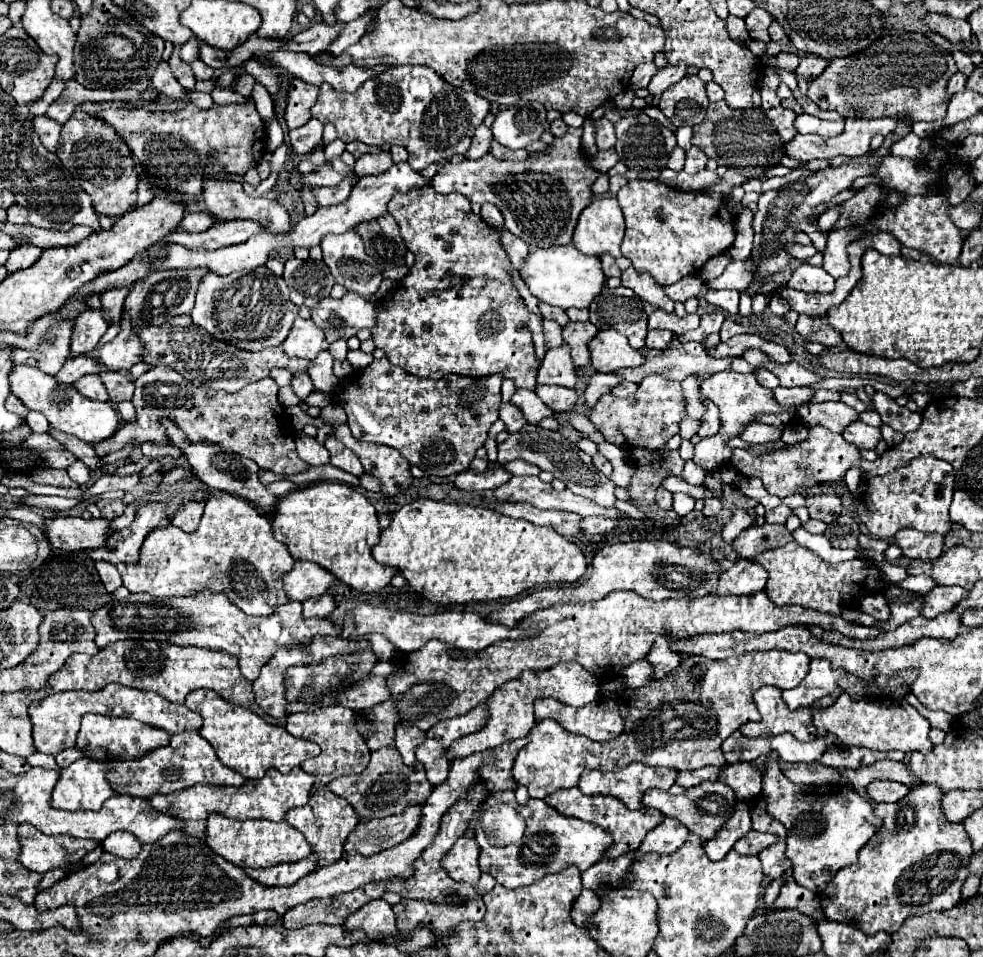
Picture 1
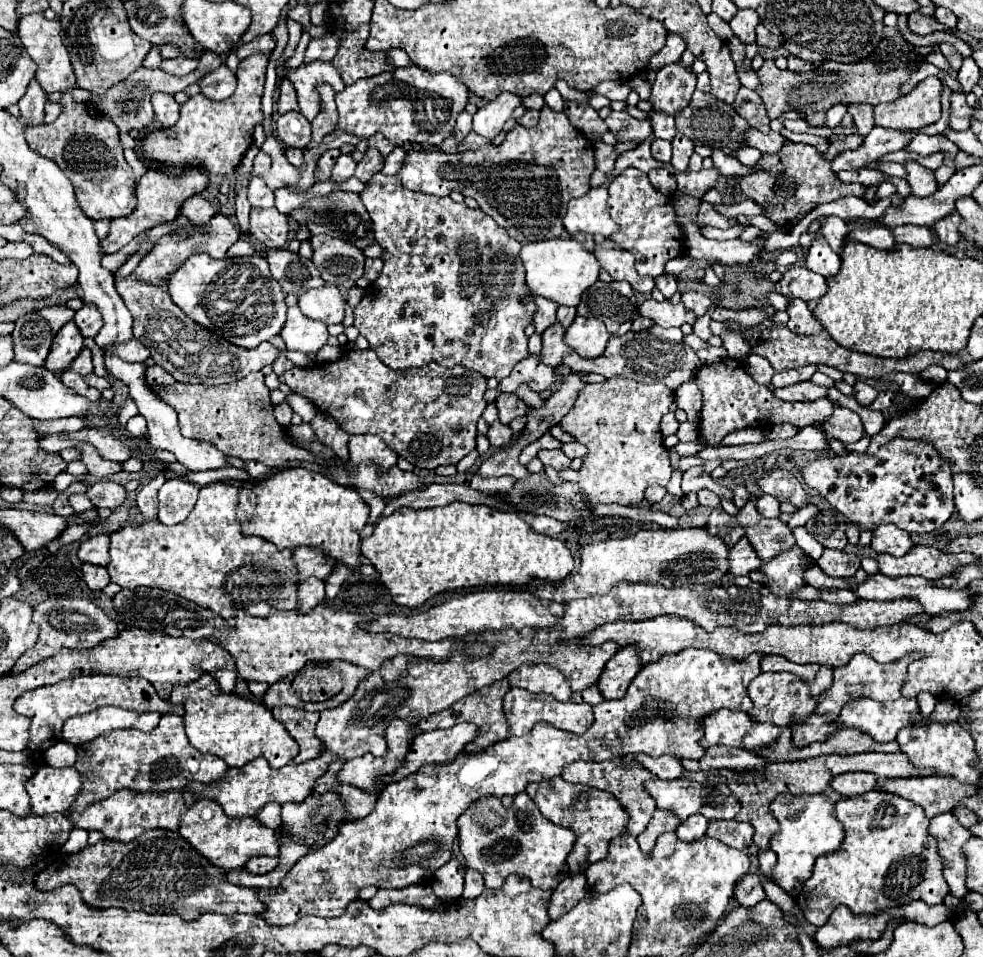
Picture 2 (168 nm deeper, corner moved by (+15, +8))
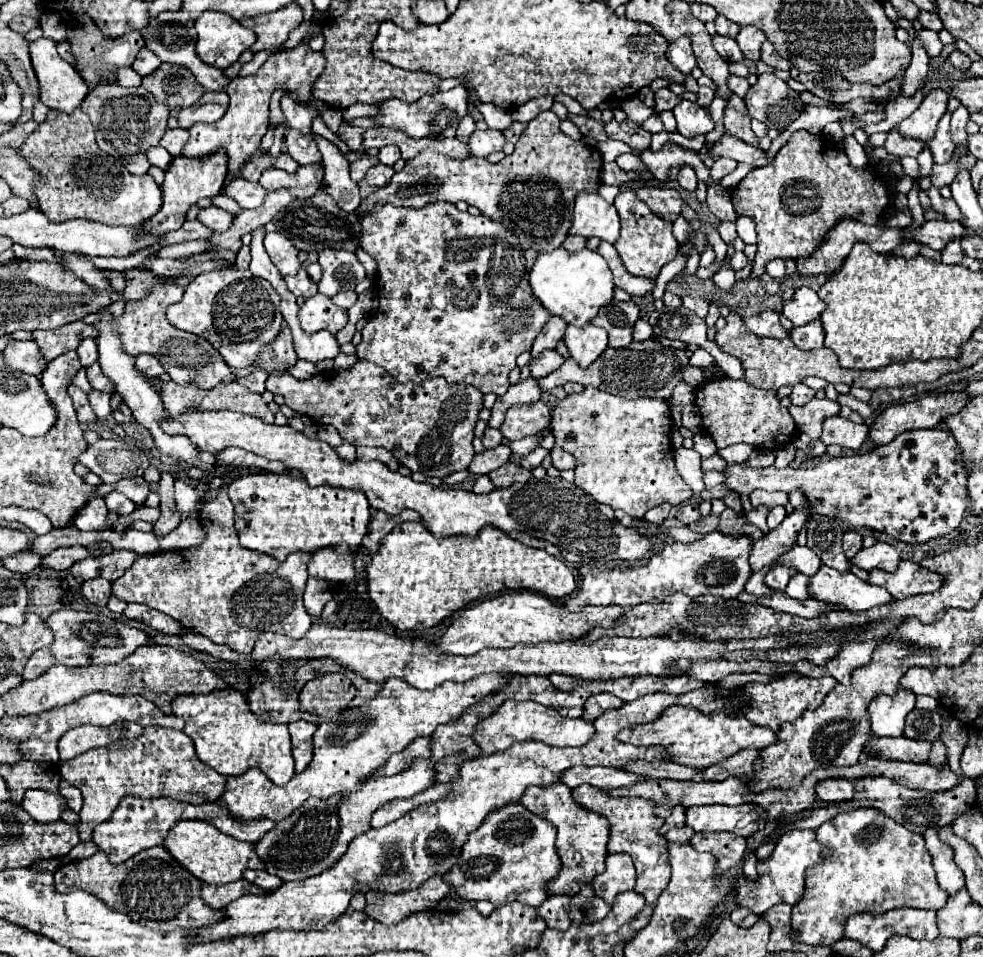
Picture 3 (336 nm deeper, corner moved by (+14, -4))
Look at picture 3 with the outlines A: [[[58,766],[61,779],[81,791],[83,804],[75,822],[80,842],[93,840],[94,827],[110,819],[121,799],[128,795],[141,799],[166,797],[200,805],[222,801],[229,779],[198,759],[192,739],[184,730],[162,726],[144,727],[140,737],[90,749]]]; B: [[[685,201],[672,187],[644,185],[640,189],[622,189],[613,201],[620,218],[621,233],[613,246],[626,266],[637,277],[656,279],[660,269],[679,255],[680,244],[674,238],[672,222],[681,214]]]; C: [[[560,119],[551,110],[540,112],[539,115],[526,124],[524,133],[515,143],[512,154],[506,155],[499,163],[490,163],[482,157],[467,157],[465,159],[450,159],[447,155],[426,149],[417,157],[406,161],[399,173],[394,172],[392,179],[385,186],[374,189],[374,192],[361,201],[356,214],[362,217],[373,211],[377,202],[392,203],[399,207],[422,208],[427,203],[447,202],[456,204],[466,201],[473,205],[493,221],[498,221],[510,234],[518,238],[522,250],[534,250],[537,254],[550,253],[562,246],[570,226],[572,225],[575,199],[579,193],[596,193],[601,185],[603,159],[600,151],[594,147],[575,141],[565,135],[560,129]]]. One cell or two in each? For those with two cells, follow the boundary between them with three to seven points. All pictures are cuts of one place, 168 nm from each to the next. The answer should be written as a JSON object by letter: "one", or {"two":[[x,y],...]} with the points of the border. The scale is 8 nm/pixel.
{"A":"one","B":{"two":[[637,191],[637,196],[647,206],[656,214],[671,222]]},"C":"one"}

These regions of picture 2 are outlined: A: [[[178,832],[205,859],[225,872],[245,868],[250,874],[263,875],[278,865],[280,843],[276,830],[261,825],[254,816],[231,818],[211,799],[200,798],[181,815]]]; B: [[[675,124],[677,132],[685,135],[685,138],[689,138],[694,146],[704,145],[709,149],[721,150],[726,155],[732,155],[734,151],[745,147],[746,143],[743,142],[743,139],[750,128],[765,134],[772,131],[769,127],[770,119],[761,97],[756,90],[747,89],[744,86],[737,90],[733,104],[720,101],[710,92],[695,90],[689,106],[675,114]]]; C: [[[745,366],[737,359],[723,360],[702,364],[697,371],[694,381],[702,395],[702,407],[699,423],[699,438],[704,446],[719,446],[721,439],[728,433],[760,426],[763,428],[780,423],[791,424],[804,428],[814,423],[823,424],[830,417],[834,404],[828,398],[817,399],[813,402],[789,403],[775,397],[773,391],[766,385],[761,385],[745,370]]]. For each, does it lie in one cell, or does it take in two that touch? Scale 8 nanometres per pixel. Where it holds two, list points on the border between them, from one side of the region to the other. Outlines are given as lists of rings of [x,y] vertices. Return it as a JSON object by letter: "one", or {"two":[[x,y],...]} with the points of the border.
{"A":{"two":[[277,857],[255,855],[244,867]]},"B":{"two":[[732,104],[732,108],[750,127]]},"C":"one"}

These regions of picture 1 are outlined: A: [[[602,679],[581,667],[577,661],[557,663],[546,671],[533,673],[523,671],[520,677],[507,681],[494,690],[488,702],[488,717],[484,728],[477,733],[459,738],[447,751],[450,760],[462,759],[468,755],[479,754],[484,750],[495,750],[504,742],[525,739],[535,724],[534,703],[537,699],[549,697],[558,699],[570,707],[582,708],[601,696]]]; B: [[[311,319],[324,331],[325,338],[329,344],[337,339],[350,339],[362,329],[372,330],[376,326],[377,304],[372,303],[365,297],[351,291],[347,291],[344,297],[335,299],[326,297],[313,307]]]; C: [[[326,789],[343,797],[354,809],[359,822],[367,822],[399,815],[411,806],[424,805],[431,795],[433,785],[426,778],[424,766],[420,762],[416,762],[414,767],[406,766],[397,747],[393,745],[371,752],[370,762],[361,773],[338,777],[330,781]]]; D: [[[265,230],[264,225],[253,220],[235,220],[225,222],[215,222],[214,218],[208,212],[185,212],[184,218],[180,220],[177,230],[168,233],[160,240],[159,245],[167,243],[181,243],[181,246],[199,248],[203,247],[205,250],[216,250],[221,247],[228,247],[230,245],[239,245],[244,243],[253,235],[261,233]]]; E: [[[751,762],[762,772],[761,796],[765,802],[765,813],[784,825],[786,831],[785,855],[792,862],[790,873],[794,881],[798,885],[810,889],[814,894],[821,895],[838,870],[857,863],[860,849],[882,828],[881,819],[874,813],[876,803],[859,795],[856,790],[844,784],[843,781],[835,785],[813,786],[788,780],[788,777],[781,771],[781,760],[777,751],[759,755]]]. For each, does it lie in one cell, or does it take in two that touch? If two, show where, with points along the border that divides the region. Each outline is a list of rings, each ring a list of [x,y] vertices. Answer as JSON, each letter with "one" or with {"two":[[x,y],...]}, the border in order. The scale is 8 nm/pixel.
{"A":"one","B":"one","C":"one","D":{"two":[[215,222],[205,230],[197,232],[189,233],[177,230]]},"E":"one"}

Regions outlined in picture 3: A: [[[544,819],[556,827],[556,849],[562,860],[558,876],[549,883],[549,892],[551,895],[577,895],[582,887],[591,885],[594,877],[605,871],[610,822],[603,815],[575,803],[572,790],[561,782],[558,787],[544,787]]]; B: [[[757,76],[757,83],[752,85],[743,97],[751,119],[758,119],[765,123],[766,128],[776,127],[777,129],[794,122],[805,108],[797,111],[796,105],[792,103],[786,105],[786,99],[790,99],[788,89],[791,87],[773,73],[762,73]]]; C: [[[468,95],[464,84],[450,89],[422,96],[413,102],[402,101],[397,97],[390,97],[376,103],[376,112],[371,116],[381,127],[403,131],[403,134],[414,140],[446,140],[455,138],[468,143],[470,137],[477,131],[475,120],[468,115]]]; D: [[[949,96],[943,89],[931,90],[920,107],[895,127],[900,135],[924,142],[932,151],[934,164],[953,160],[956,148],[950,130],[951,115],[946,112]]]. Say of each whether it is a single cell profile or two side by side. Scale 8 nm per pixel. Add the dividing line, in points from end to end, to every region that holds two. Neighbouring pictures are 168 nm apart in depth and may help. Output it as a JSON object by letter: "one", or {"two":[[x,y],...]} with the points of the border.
{"A":"one","B":"one","C":{"two":[[467,114],[459,121],[455,130],[455,137]]},"D":{"two":[[946,112],[939,119],[933,136],[927,144]]}}

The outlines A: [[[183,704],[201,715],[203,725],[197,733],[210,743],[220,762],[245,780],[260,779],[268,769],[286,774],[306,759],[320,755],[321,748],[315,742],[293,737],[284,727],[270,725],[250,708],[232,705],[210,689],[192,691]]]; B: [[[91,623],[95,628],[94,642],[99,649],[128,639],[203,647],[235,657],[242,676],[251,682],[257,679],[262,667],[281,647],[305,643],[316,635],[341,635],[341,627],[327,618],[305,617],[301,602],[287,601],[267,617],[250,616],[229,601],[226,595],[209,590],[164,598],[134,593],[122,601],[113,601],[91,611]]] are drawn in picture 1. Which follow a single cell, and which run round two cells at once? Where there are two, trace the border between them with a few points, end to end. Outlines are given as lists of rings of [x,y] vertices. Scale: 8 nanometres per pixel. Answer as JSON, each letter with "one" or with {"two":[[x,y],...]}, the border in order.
{"A":"one","B":"one"}

